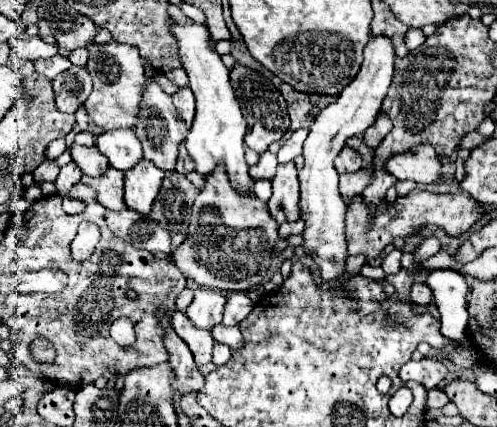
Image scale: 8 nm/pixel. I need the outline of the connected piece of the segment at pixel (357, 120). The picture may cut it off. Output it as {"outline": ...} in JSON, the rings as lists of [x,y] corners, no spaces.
{"outline":[[[372,37],[364,49],[364,63],[356,79],[338,95],[338,99],[328,105],[320,115],[314,119],[308,139],[304,141],[304,167],[300,171],[300,219],[306,223],[302,233],[304,243],[302,249],[314,259],[320,269],[322,281],[338,281],[340,287],[348,285],[356,273],[346,271],[346,235],[344,235],[344,215],[346,205],[338,193],[338,173],[334,169],[334,157],[342,151],[344,143],[364,133],[374,119],[378,117],[382,99],[392,83],[394,73],[394,49],[390,39],[386,37]]]}

